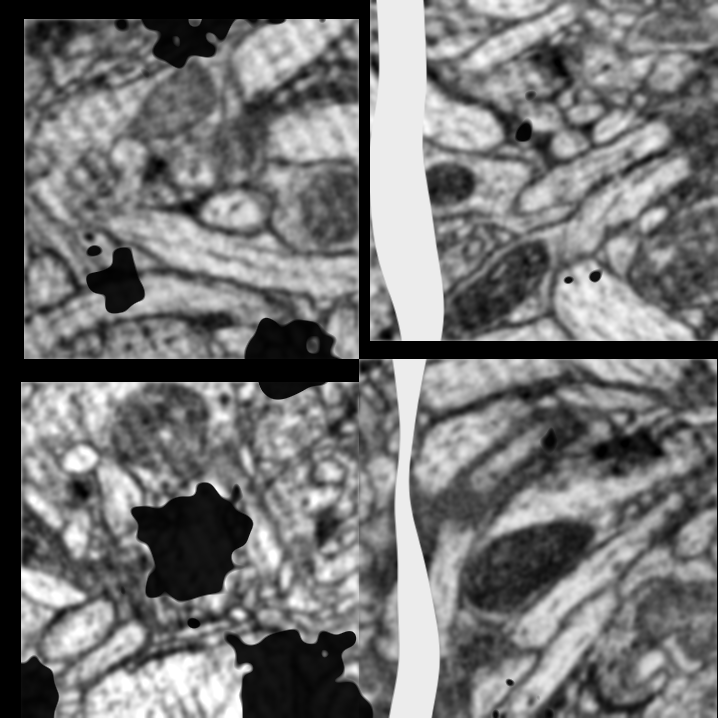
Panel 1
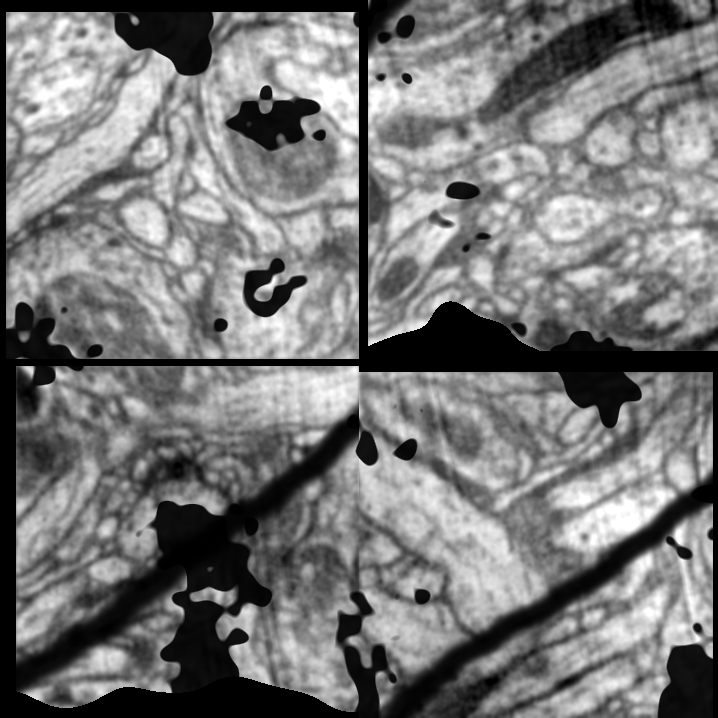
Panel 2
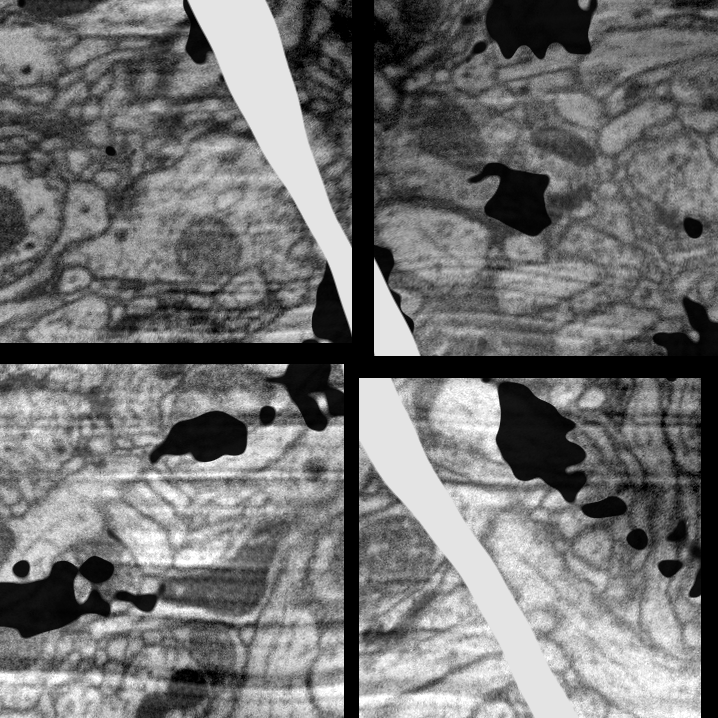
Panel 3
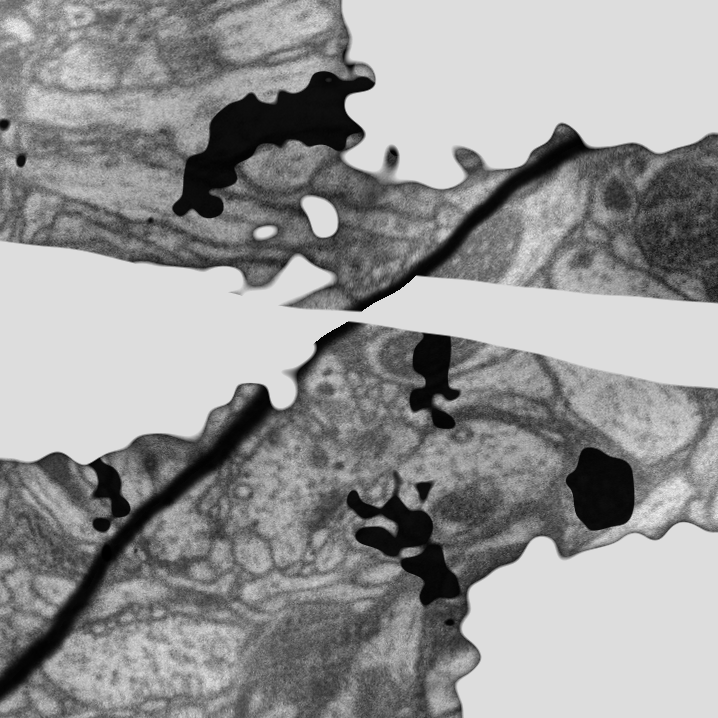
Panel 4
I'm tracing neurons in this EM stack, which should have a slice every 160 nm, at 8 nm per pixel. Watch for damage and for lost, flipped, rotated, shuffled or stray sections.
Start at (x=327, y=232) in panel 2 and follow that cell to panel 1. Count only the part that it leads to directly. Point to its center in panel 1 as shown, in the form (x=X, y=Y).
(x=343, y=344)

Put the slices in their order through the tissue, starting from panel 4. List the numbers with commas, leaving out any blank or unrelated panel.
4, 1, 2, 3

